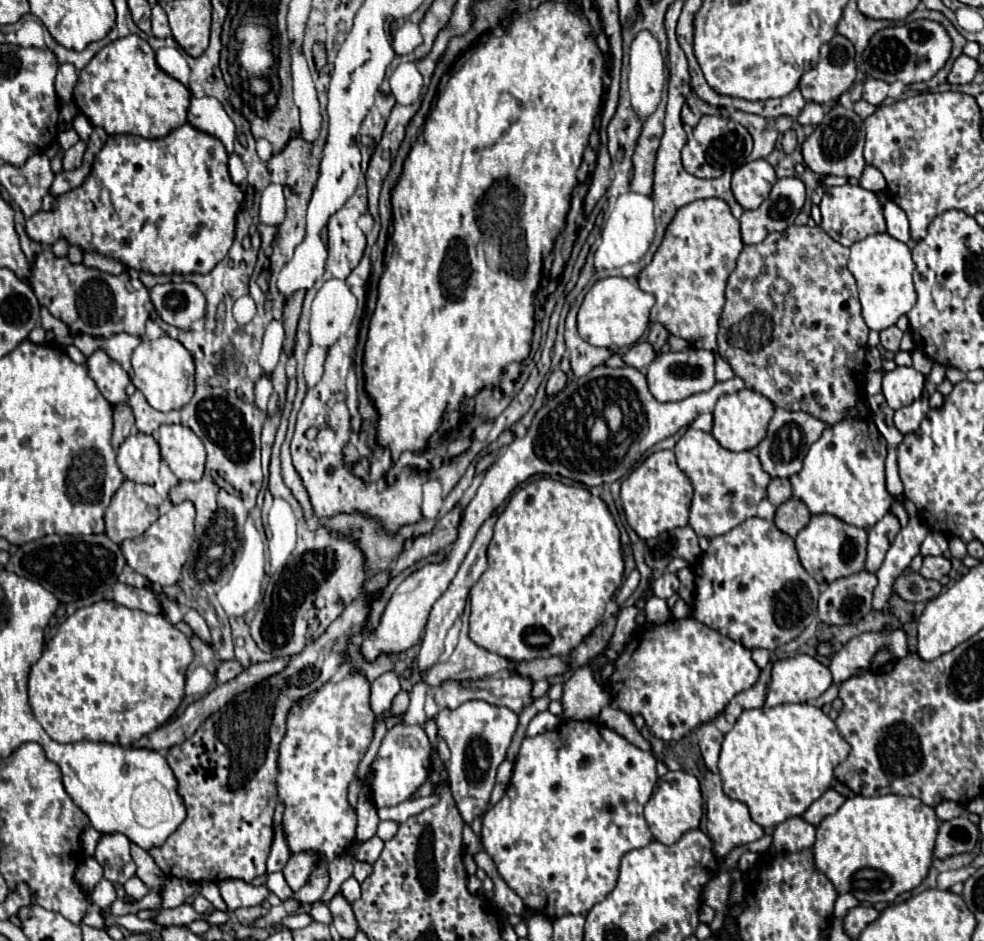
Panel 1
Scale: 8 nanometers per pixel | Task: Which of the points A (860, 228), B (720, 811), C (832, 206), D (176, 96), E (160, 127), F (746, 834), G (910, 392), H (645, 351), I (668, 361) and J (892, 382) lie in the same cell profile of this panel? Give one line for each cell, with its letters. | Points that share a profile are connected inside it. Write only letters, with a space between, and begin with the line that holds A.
A C
B F
D E
G J
H
I

